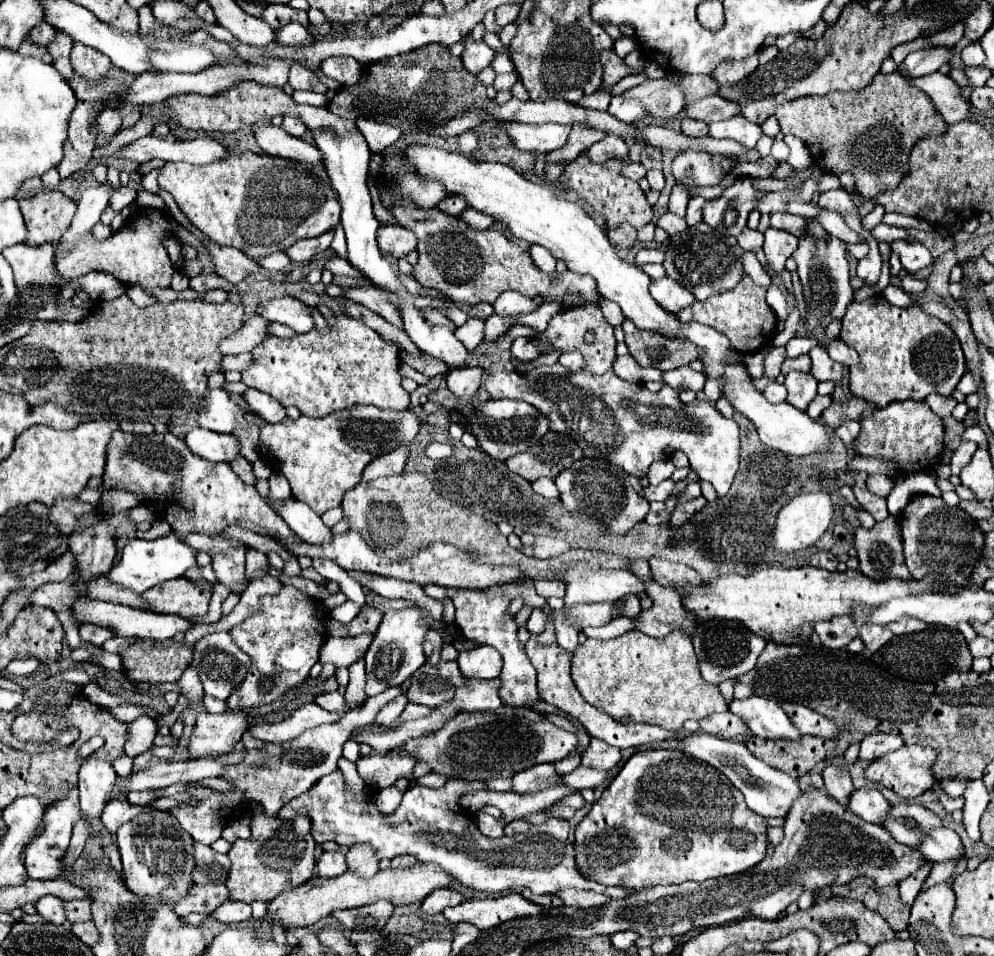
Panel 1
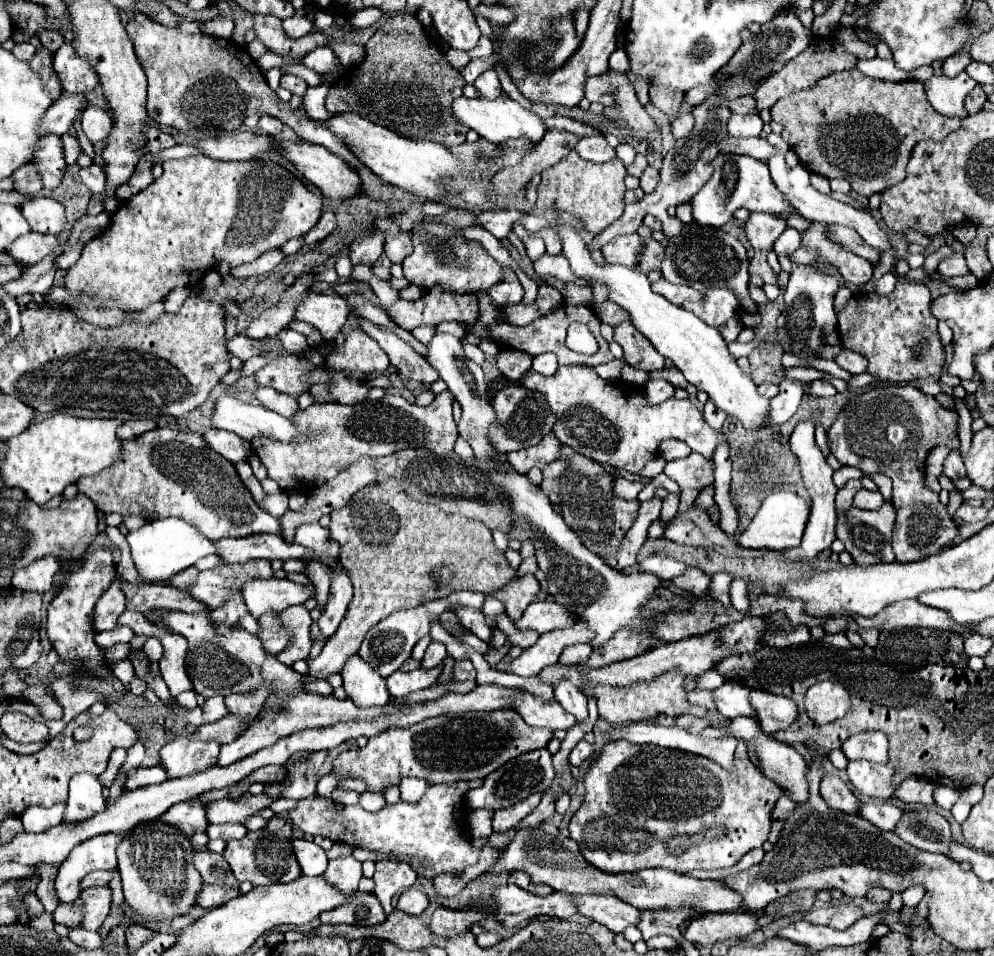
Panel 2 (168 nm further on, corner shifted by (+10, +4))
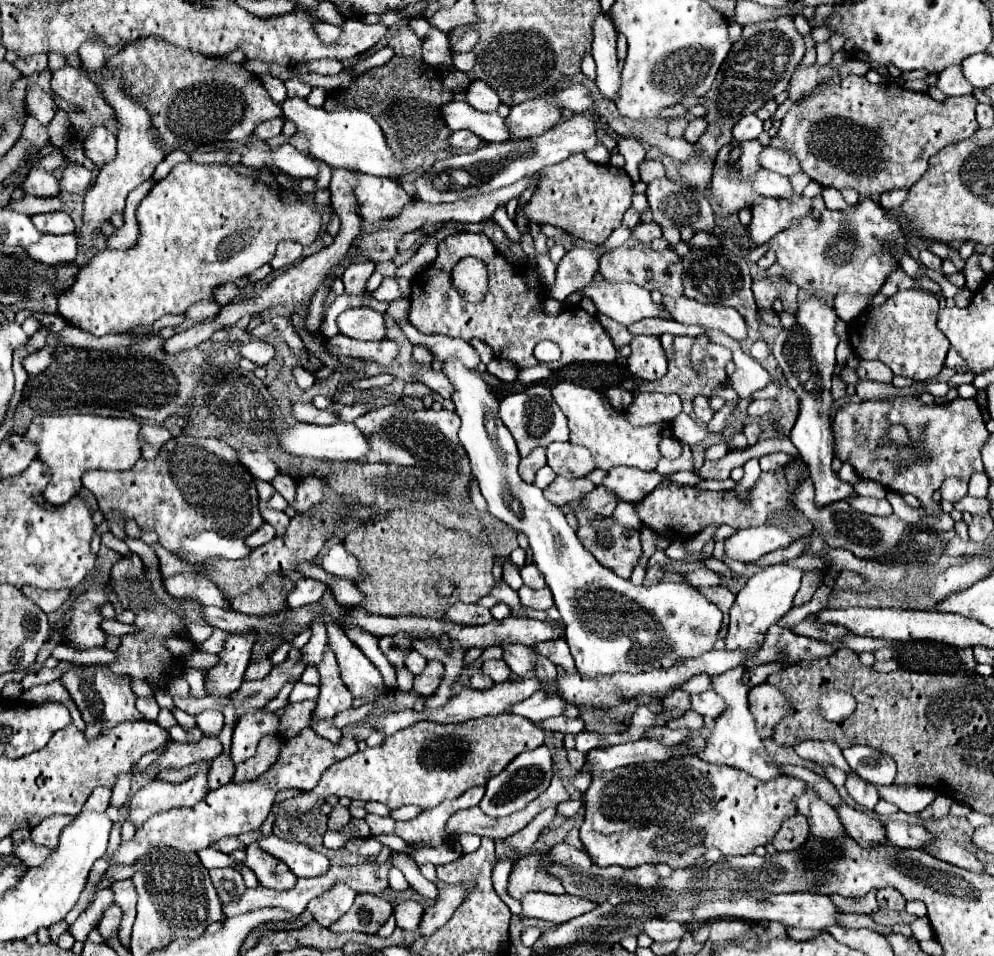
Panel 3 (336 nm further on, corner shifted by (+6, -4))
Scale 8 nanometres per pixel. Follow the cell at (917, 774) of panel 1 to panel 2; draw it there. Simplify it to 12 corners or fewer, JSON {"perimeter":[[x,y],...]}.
{"perimeter":[[848,762],[848,778],[866,796],[892,798],[896,766]]}

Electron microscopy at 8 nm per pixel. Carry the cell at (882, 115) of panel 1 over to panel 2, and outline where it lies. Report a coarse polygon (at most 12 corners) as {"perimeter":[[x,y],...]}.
{"perimeter":[[836,72],[770,108],[810,172],[862,196],[958,118],[922,82]]}

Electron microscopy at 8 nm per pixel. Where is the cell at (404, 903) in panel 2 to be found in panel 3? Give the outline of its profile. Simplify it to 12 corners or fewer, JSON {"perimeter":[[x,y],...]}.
{"perimeter":[[406,900],[394,908],[396,926],[416,930],[424,908]]}

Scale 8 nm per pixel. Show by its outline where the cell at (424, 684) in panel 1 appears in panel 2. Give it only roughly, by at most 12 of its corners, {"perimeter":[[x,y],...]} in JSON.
{"perimeter":[[470,660],[454,664],[452,682],[476,678]]}

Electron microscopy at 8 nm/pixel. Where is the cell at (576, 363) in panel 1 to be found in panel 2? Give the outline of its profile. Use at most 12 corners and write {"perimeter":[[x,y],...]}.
{"perimeter":[[554,354],[536,356],[532,370],[552,376],[558,370]]}

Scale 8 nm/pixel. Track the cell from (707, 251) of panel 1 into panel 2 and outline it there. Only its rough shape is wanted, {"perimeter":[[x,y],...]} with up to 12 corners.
{"perimeter":[[692,222],[664,248],[662,276],[704,292],[732,290],[744,308],[742,242]]}

